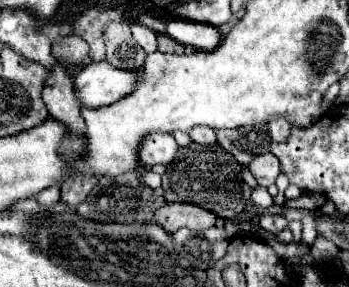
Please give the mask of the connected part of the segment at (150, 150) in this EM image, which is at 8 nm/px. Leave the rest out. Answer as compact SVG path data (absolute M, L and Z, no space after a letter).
M152 133L144 139L140 147L140 163L142 165L168 165L178 153L178 143L168 133Z

